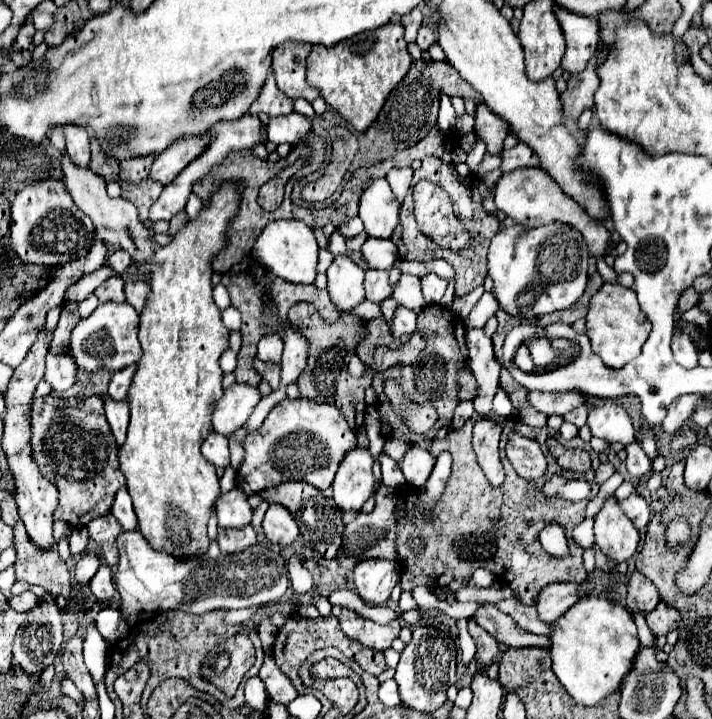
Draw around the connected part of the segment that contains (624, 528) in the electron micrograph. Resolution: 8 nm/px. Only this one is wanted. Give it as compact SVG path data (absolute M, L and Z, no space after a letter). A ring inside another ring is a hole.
M607 496L603 508L595 516L595 542L617 562L629 560L639 546L639 532L621 510L615 496Z

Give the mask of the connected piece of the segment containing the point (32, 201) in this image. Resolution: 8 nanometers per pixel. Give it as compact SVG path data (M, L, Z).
M45 180L25 186L21 192L17 192L11 204L9 238L11 250L21 258L21 262L57 266L83 258L93 244L93 230L83 228L81 212L75 208L65 184L61 180Z

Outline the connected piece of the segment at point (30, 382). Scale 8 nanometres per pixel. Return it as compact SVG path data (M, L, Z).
M41 328L37 332L37 340L27 352L25 360L15 368L13 378L9 382L7 394L5 394L5 404L7 404L7 414L5 414L5 434L3 434L3 450L9 462L9 470L13 472L15 478L15 502L19 506L19 516L25 522L25 528L39 544L41 548L47 548L53 544L53 510L57 508L57 488L49 484L47 478L41 476L37 464L31 458L31 448L29 448L29 406L33 400L33 392L37 388L37 382L43 378L45 372L45 356L49 352L49 336L47 330Z

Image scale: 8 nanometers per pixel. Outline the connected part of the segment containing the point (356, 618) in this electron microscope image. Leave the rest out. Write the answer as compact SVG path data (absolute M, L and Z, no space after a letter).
M343 608L341 610L341 616L339 616L339 622L341 622L341 628L343 632L361 642L363 646L369 646L369 648L377 648L377 650L387 650L391 648L393 640L399 636L399 618L387 622L387 624L379 624L379 622L373 622L369 618L363 618L359 616L355 610L351 608Z

